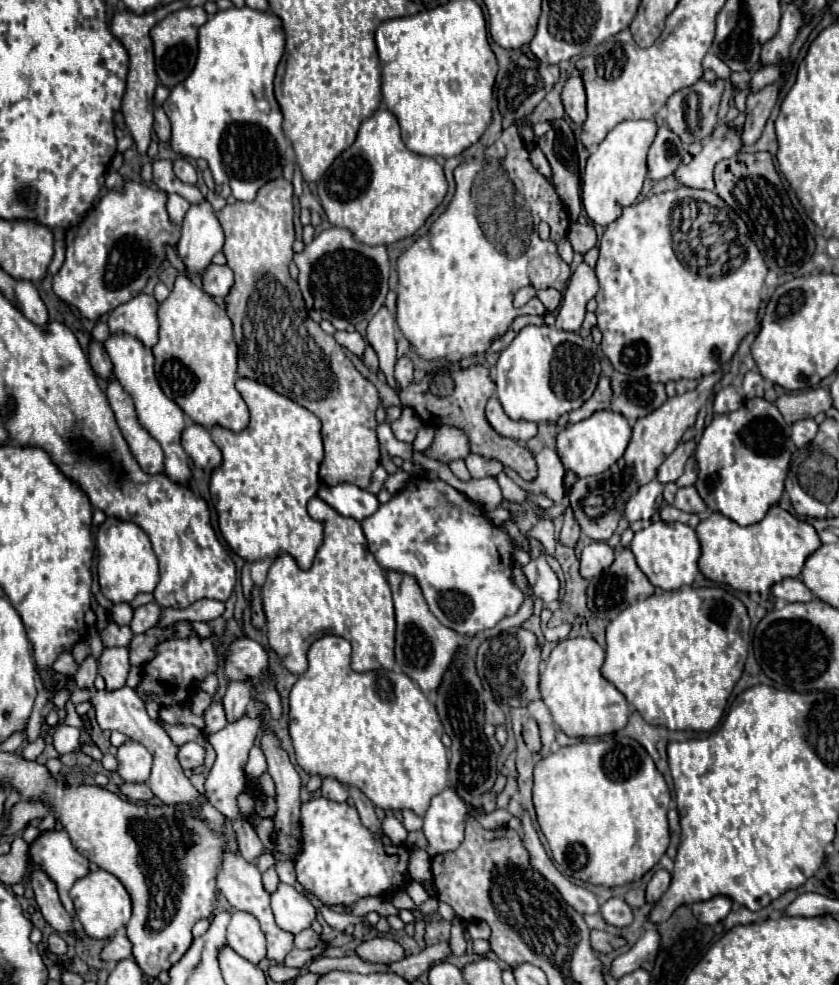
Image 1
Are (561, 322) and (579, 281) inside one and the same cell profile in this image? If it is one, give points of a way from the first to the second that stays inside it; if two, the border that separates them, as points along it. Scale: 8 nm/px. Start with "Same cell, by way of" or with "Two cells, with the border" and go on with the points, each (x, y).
Same cell, by way of (569, 302)

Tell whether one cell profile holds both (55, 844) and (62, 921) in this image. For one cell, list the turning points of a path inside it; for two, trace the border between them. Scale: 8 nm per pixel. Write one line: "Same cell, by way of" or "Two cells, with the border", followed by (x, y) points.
Two cells, with the border (30, 865), (36, 865), (40, 870), (48, 874), (50, 880), (54, 882), (58, 889), (62, 906), (68, 911), (70, 916), (74, 917)

